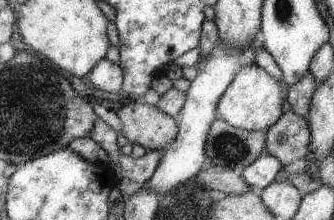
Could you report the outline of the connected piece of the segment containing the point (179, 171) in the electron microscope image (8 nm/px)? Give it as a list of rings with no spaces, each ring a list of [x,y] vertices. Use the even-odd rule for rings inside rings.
[[[259,41],[247,45],[241,51],[229,51],[225,49],[221,43],[199,63],[199,75],[191,81],[191,87],[187,89],[187,99],[185,105],[177,117],[179,123],[179,133],[177,137],[165,147],[161,163],[157,167],[157,171],[153,173],[153,177],[145,183],[147,191],[153,191],[157,195],[165,195],[169,191],[175,191],[175,187],[181,187],[183,183],[187,183],[191,177],[195,177],[201,171],[201,163],[207,157],[205,155],[205,139],[209,135],[209,125],[215,121],[217,117],[217,103],[219,99],[225,95],[225,91],[229,89],[229,85],[233,83],[235,75],[241,71],[241,67],[247,67],[253,63],[253,53],[259,51]]]

